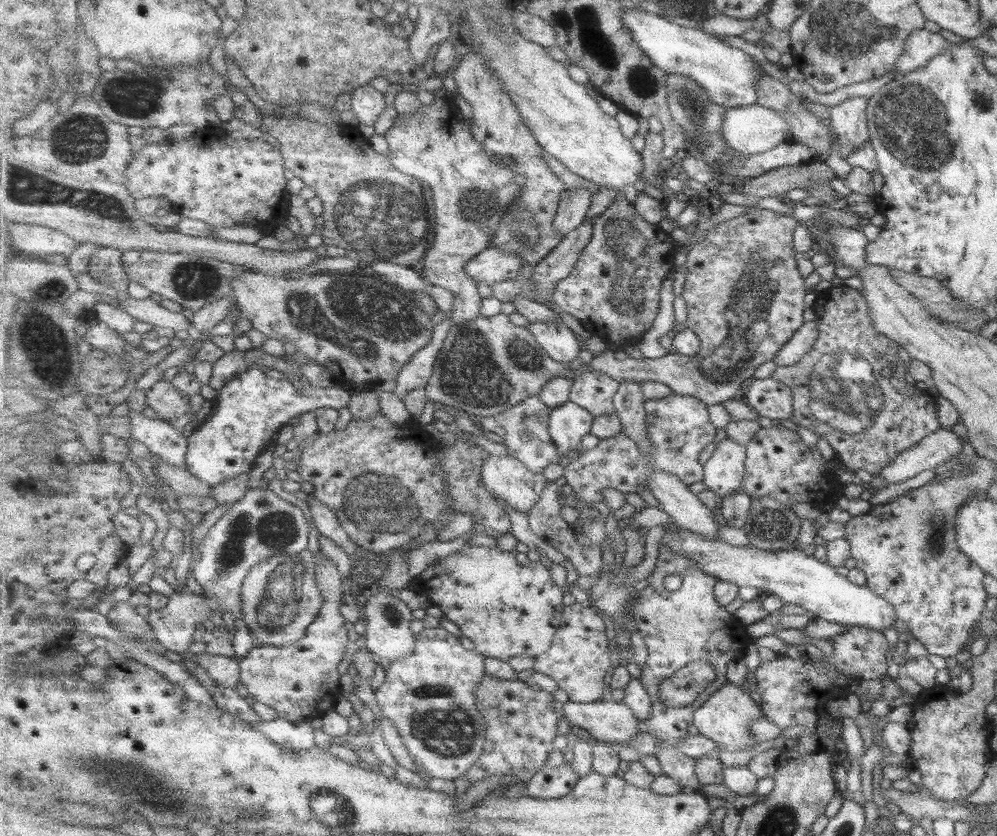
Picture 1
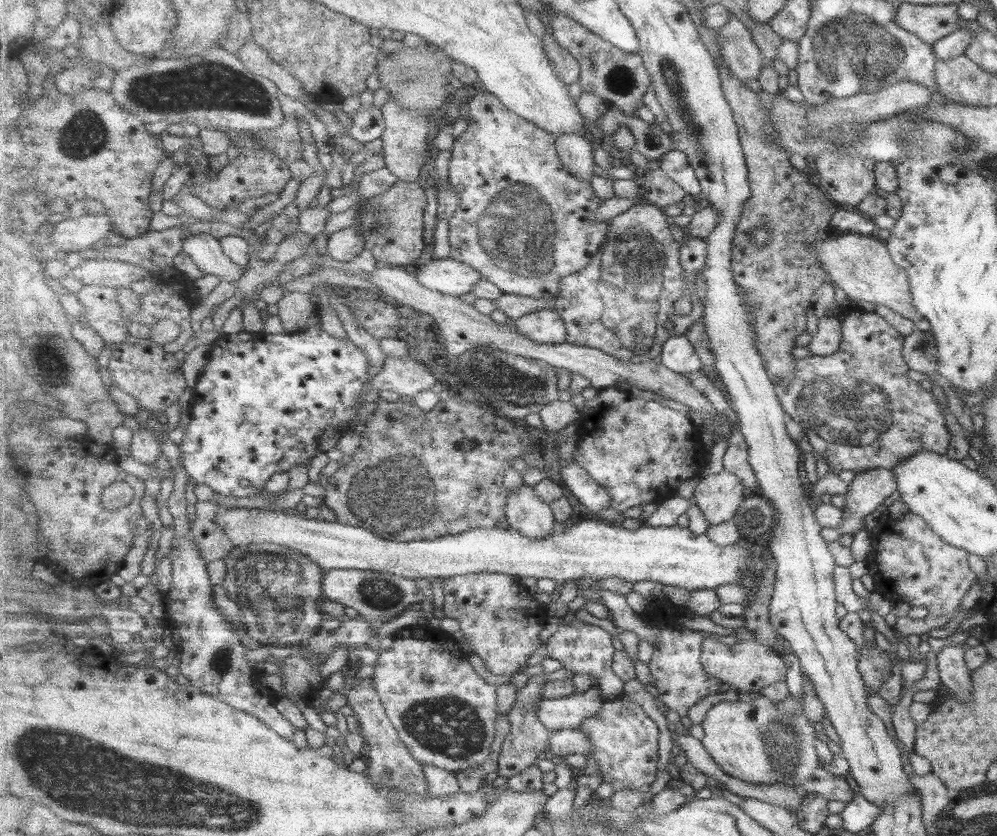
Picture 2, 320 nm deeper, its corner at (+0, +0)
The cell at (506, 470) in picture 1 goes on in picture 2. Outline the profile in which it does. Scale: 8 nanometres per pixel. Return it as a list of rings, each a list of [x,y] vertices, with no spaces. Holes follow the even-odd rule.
[[[527,484],[520,486],[514,493],[508,493],[506,513],[508,514],[510,528],[516,528],[531,539],[545,539],[553,533],[556,518],[552,506],[536,493],[534,487]]]

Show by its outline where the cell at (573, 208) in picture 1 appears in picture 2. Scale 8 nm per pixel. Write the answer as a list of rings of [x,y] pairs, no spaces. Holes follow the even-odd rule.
[[[562,134],[556,139],[556,147],[569,172],[591,183],[598,167],[590,138],[578,134]]]

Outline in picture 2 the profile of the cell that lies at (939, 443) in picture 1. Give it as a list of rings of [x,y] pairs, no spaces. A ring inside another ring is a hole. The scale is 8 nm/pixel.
[[[872,468],[856,472],[845,493],[841,524],[835,528],[821,529],[821,540],[837,542],[841,535],[853,536],[859,523],[896,489],[893,473],[886,468]]]

